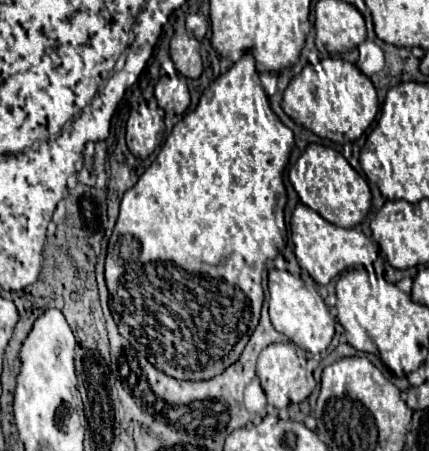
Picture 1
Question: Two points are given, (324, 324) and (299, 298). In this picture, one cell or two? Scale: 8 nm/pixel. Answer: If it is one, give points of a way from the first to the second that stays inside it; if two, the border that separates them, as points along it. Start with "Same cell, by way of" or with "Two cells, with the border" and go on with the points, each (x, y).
Same cell, by way of (312, 311)

